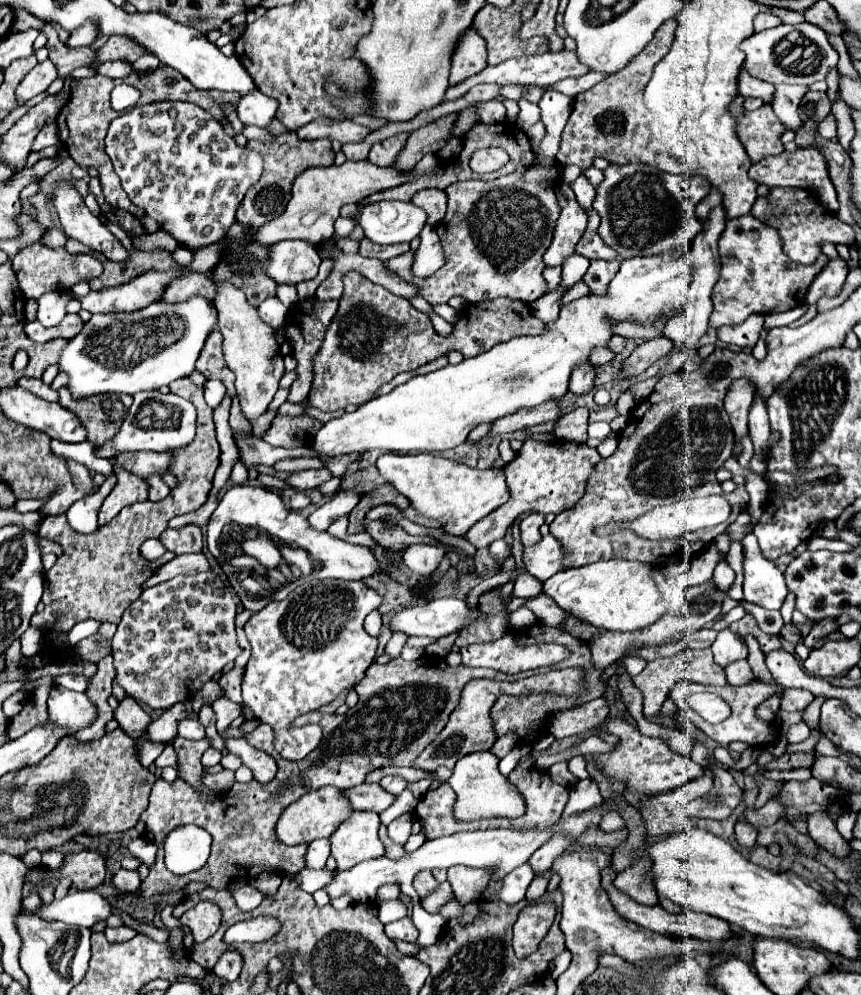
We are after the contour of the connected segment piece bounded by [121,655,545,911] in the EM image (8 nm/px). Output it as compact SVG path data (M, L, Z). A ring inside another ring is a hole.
M421 655L419 659L409 663L403 659L393 659L385 665L373 663L367 669L365 677L355 687L359 695L359 703L353 709L349 709L343 715L321 715L319 711L311 711L295 719L295 727L317 723L323 729L323 739L319 747L311 751L305 759L301 761L283 759L273 747L273 729L269 725L261 723L253 733L245 735L249 745L269 753L277 761L279 771L273 781L269 783L259 783L255 779L247 783L235 781L227 793L215 799L207 799L181 777L175 779L173 783L157 779L149 795L149 807L141 815L141 821L145 823L147 831L151 831L153 841L159 843L157 859L151 865L149 875L141 883L141 891L137 895L123 897L121 901L127 907L145 905L161 911L167 905L177 905L183 899L183 889L191 881L203 881L213 889L221 891L231 881L239 881L239 879L247 881L257 877L261 871L269 871L275 875L299 873L303 867L303 855L307 845L289 847L275 841L275 833L271 833L271 829L275 829L275 821L279 819L279 813L287 805L291 805L305 793L321 787L349 789L361 785L365 777L379 767L411 765L415 757L441 733L449 715L459 703L459 695L463 687L471 679L519 681L539 673L545 673L545 669L535 669L519 675L505 675L499 671L473 669L465 665L451 667L443 661L443 657L433 657L433 655ZM185 823L193 823L207 829L213 835L213 845L211 845L209 861L199 871L179 877L165 867L161 841L171 832L171 829Z

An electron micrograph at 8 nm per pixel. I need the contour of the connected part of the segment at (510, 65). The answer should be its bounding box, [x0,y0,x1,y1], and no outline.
[445,51,589,101]

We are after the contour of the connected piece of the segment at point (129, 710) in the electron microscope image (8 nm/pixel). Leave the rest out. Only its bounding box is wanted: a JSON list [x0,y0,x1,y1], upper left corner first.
[113,697,152,739]

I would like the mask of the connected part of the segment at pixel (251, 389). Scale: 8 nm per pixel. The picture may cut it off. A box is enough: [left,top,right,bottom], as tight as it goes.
[215,285,283,423]

